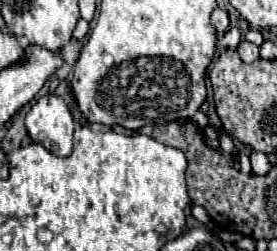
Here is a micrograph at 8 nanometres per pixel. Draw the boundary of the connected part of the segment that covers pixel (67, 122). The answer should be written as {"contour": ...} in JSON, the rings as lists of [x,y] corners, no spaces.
{"contour":[[[44,95],[26,115],[26,129],[34,143],[40,143],[56,157],[68,157],[72,153],[74,119],[58,95]]]}

